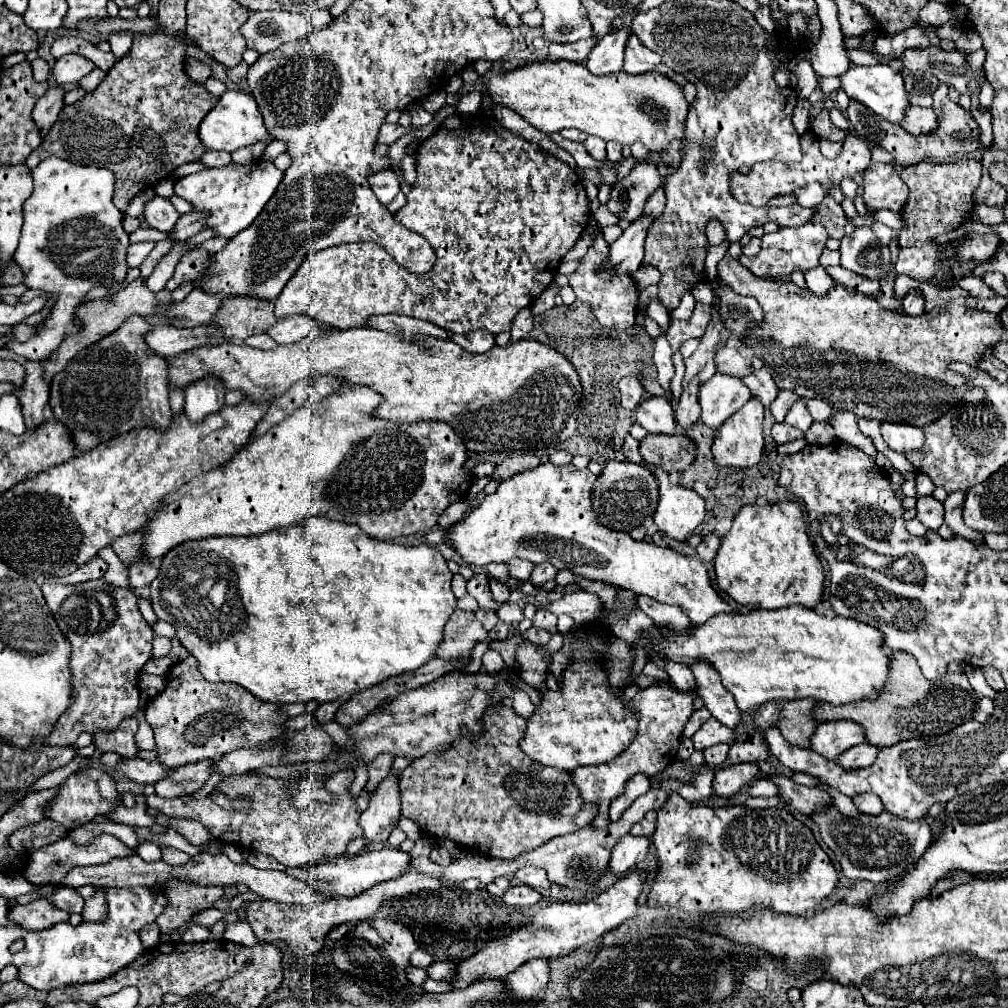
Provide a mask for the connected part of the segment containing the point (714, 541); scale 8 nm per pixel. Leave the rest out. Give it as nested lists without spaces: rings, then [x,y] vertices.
[[[707,534],[707,536],[703,536],[701,544],[697,546],[697,554],[701,556],[703,562],[711,562],[711,560],[715,558],[717,548],[719,548],[719,542],[721,542],[721,540],[717,538],[717,534]]]

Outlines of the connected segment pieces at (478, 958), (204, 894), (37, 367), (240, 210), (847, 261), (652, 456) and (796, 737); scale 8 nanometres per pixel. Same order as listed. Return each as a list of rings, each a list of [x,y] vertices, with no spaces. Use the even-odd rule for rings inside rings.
[[[633,870],[631,874],[619,878],[611,888],[607,888],[603,894],[589,902],[555,902],[537,912],[529,924],[521,926],[509,936],[489,940],[477,954],[471,958],[459,962],[457,966],[457,976],[453,980],[453,988],[465,988],[473,984],[475,980],[495,980],[495,978],[505,978],[513,970],[517,970],[521,964],[537,958],[559,958],[575,952],[587,942],[599,940],[605,932],[617,928],[625,920],[635,918],[637,914],[637,898],[641,894],[641,888],[647,880],[649,872],[647,870]]]
[[[171,878],[163,892],[169,896],[169,906],[163,910],[163,914],[157,918],[161,938],[159,944],[169,942],[171,932],[181,928],[195,910],[205,910],[213,902],[217,902],[223,894],[221,886],[193,886],[191,882],[181,882],[177,878]]]
[[[1,348],[1,358],[11,358],[25,366],[27,376],[23,388],[19,390],[19,402],[23,406],[27,430],[35,430],[37,426],[41,426],[41,422],[45,422],[45,408],[49,404],[49,384],[43,380],[43,364],[27,362],[25,358],[13,354],[7,348]]]
[[[251,162],[245,166],[223,166],[223,168],[207,168],[199,174],[183,176],[175,182],[175,194],[189,200],[197,210],[207,210],[209,220],[207,226],[215,228],[219,236],[235,236],[261,214],[265,204],[275,194],[277,186],[283,180],[283,172],[271,162]]]
[[[861,226],[857,228],[851,236],[845,236],[841,238],[841,266],[859,274],[859,276],[865,276],[869,280],[883,280],[891,268],[891,252],[887,246],[883,246],[877,236],[871,232],[869,226]]]
[[[647,434],[641,440],[639,452],[643,460],[651,466],[659,466],[665,472],[683,472],[691,466],[691,462],[697,456],[695,442],[683,434]]]
[[[813,698],[785,702],[777,728],[781,730],[781,734],[785,736],[785,740],[789,744],[809,748],[811,736],[819,726],[819,722],[813,718],[815,706],[817,706],[817,702]]]

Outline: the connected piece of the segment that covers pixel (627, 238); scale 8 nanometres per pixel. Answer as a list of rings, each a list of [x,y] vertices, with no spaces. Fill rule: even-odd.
[[[639,216],[629,224],[629,228],[609,246],[609,266],[613,266],[619,274],[633,276],[643,262],[643,244],[649,226],[653,224],[653,216]]]

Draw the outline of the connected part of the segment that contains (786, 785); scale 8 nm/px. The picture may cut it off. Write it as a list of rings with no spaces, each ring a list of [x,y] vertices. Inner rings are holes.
[[[771,776],[777,784],[779,784],[779,792],[781,798],[795,810],[803,812],[803,814],[813,814],[813,810],[821,810],[821,806],[829,806],[831,796],[819,788],[811,788],[811,786],[801,786],[791,782],[791,778],[785,776]]]

